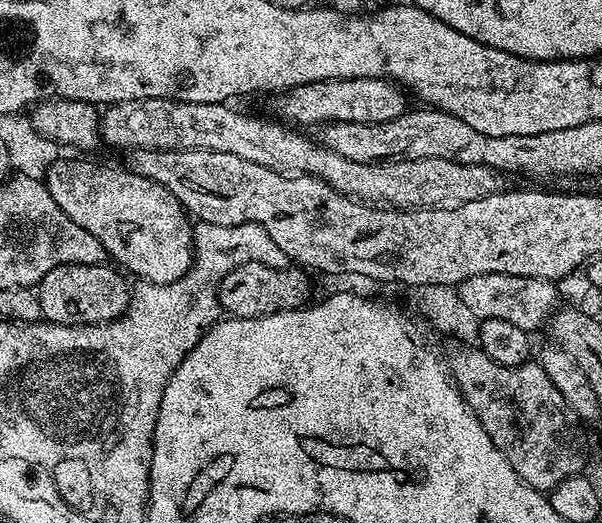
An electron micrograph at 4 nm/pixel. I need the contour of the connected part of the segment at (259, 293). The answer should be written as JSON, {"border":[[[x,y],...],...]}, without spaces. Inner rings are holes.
{"border":[[[240,264],[240,268],[230,270],[218,285],[218,304],[231,318],[259,318],[278,310],[297,310],[311,301],[310,282],[306,277],[307,271],[302,268],[277,270],[264,264]]]}

